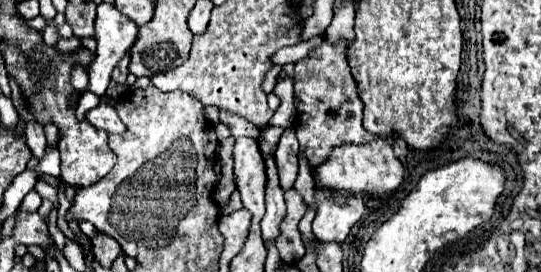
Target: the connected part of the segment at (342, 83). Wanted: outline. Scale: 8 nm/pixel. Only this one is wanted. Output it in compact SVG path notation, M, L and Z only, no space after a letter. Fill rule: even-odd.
M327 38L313 48L303 60L295 62L295 98L297 98L297 118L295 118L295 134L299 140L299 152L305 154L311 174L317 166L327 162L333 148L343 144L367 144L377 140L367 132L361 124L363 118L363 102L357 96L357 84L353 82L347 58L347 44L339 40L331 44Z

